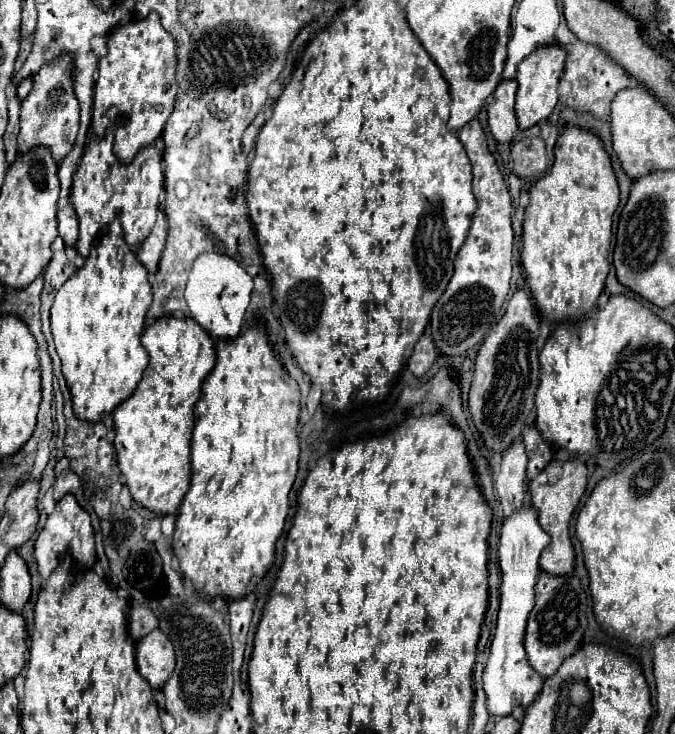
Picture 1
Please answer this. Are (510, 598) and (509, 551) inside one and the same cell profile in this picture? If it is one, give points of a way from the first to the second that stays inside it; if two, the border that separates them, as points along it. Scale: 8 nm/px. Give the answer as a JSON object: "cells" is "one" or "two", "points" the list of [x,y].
{"cells":"one","points":[[511,575]]}

